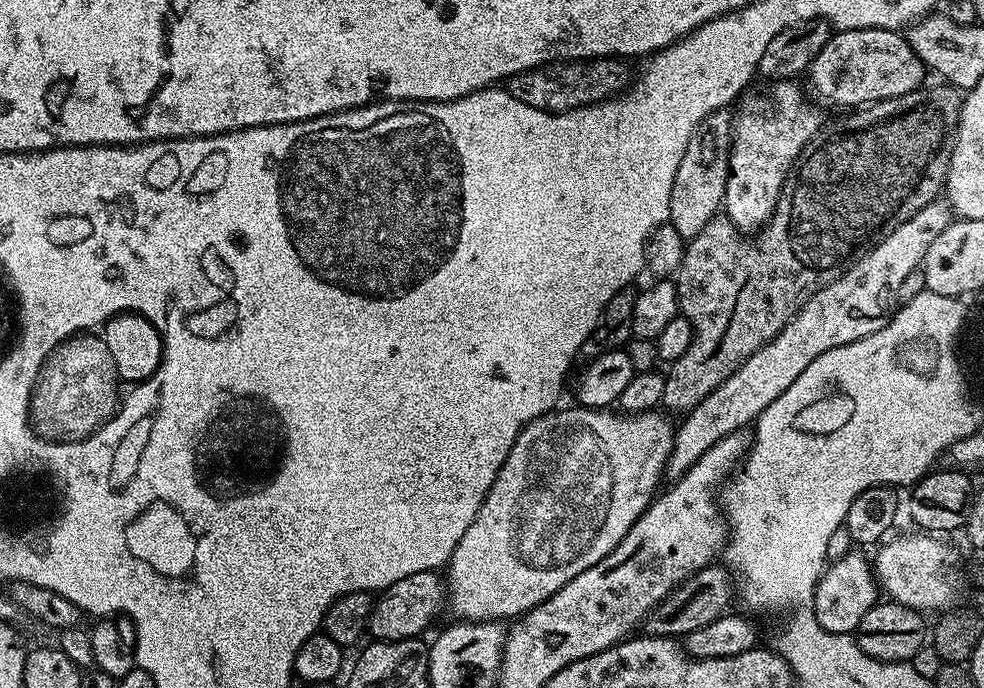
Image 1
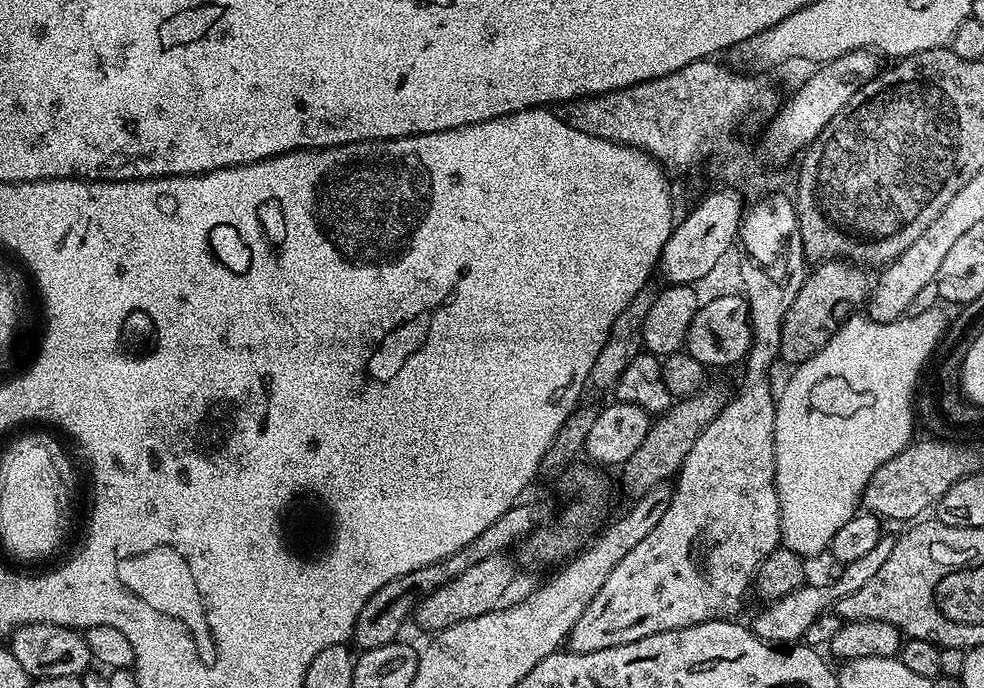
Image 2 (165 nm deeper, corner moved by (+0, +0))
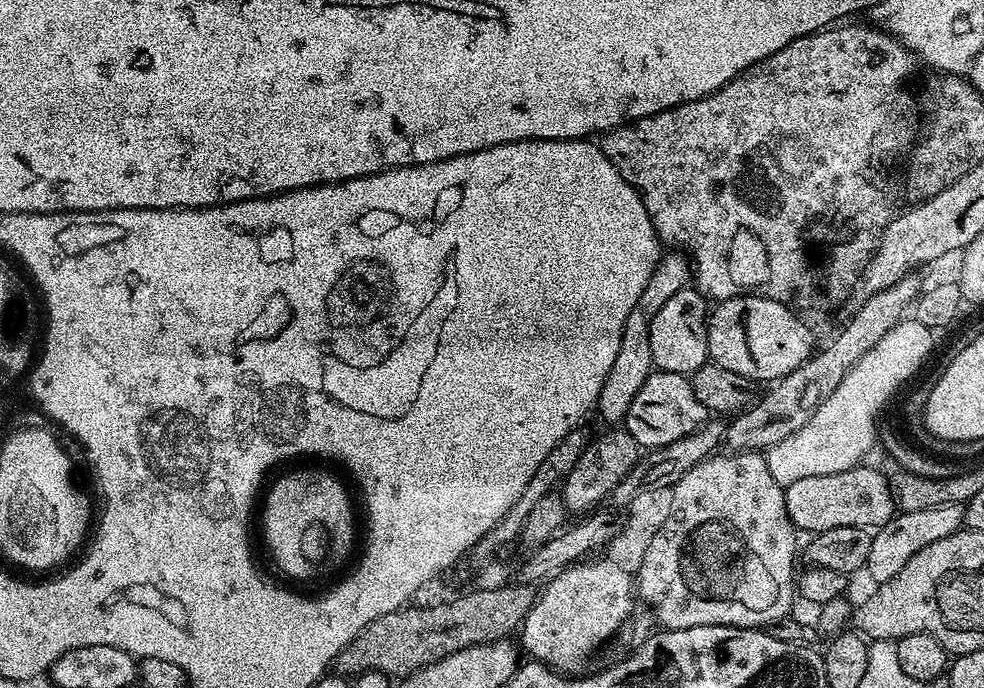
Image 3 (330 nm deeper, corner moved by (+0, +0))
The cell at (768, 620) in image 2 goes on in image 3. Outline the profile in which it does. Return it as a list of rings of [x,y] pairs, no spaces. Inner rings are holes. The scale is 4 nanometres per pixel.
[[[947,504],[941,508],[927,508],[926,510],[914,510],[913,512],[897,511],[892,519],[888,520],[880,528],[875,529],[866,572],[872,575],[873,585],[885,584],[918,554],[930,542],[938,542],[938,538],[946,538],[950,534],[961,531],[965,527],[964,505]]]

